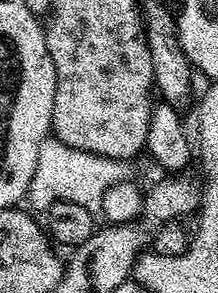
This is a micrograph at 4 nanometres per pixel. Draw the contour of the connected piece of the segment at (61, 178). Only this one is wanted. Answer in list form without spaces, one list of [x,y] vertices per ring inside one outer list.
[[[54,137],[44,139],[38,149],[38,165],[34,169],[34,177],[28,186],[27,206],[37,207],[40,213],[44,213],[52,203],[74,201],[78,205],[86,205],[88,211],[95,212],[106,189],[129,178],[128,171],[124,167],[127,166],[121,160],[107,159],[101,155],[86,153],[82,149],[70,149],[70,145]]]

